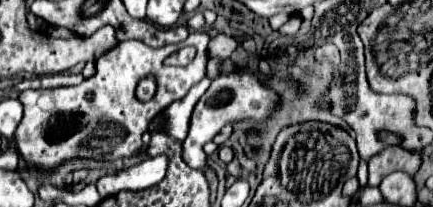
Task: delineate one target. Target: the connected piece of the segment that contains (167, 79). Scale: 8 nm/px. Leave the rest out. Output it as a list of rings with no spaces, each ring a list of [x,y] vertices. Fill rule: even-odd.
[[[190,31],[184,43],[152,49],[140,41],[124,41],[96,59],[96,73],[72,87],[56,89],[26,89],[20,93],[24,105],[24,119],[16,129],[18,151],[26,163],[32,163],[40,171],[52,171],[68,159],[94,159],[116,161],[134,157],[144,149],[142,135],[156,115],[160,115],[170,103],[186,97],[192,85],[206,75],[210,37],[202,31]],[[182,47],[196,47],[196,57],[186,67],[166,67],[164,59]],[[148,73],[156,75],[158,91],[154,99],[142,103],[136,99],[136,85]]]

